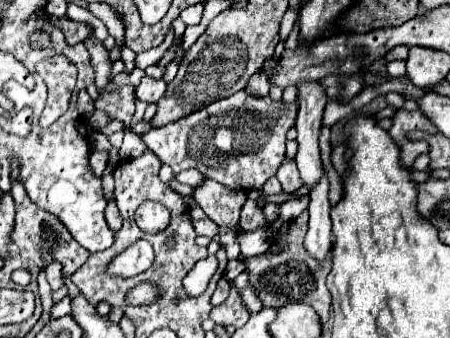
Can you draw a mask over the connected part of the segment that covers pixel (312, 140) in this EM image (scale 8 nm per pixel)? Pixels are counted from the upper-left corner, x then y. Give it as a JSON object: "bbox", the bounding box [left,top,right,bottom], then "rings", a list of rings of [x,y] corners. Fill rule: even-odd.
{"bbox":[295,82,327,190],"rings":[[[317,82],[297,84],[297,94],[299,94],[299,116],[295,126],[297,126],[299,152],[295,160],[303,186],[313,190],[323,174],[319,134],[321,134],[321,116],[327,104],[327,96]]]}

